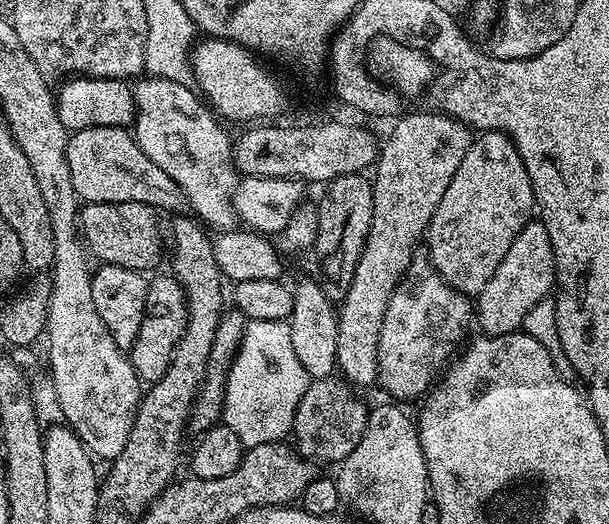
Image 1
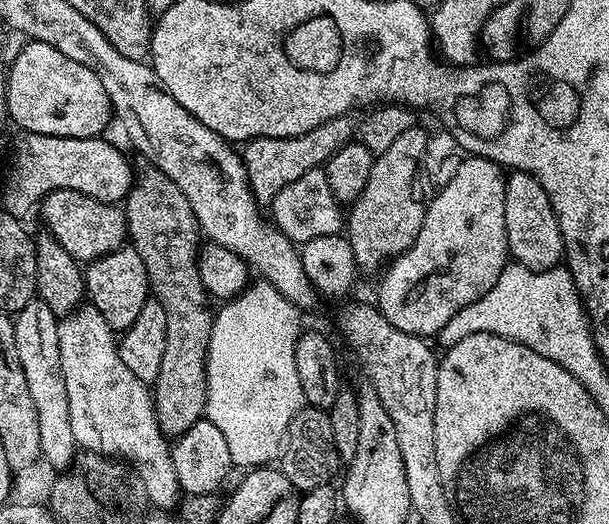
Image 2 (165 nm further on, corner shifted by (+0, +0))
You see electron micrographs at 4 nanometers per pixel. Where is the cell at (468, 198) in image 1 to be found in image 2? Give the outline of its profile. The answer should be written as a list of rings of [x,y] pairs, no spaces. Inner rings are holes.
[[[485,156],[464,158],[454,178],[436,192],[437,196],[427,201],[422,226],[410,247],[395,257],[383,269],[384,277],[376,288],[376,300],[380,312],[398,330],[410,336],[435,337],[470,302],[478,302],[498,282],[504,265],[509,263],[508,239],[506,238],[506,172],[501,165],[487,160]]]

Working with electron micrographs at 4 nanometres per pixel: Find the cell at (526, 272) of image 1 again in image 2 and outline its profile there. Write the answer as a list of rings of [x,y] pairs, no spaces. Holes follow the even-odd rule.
[[[513,171],[504,181],[506,186],[506,238],[508,251],[515,263],[530,270],[546,270],[557,267],[564,259],[562,230],[558,218],[550,206],[546,190],[528,172]]]

